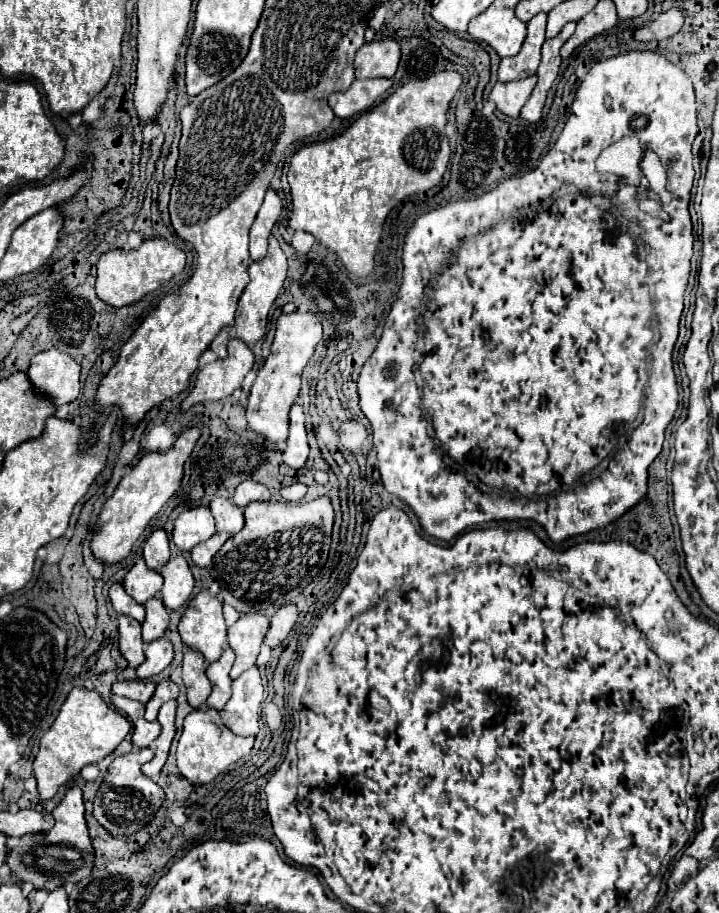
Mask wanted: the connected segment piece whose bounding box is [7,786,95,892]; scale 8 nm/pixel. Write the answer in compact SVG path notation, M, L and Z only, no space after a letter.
M73 786L61 800L61 804L55 808L55 826L43 834L21 836L19 846L9 852L7 864L19 884L31 882L37 890L43 888L47 892L67 884L77 884L79 880L91 876L91 870L95 866L95 850L85 820L83 796L77 786Z

